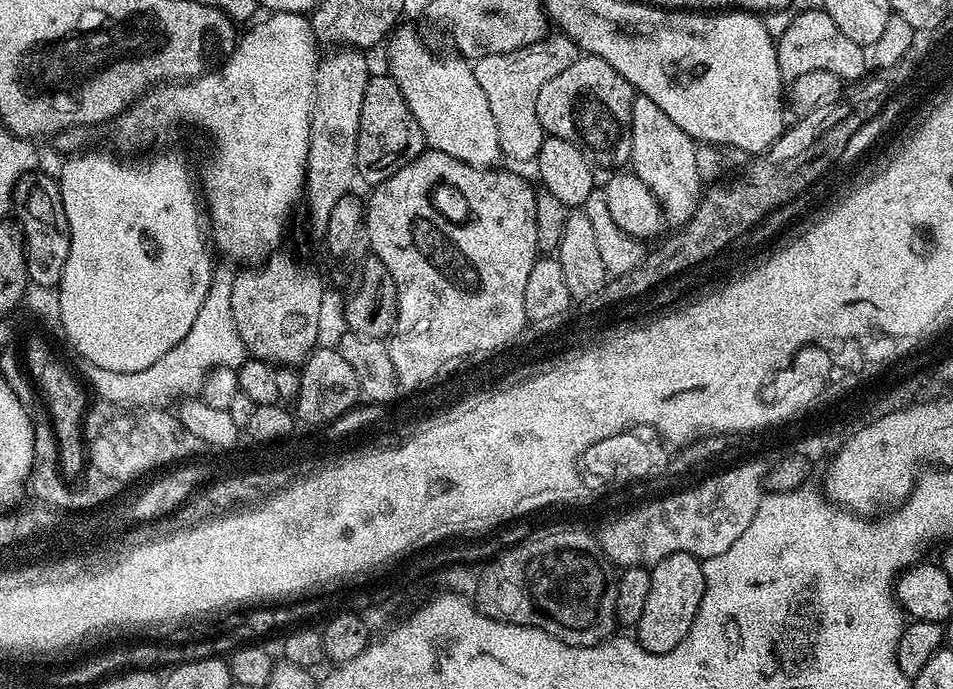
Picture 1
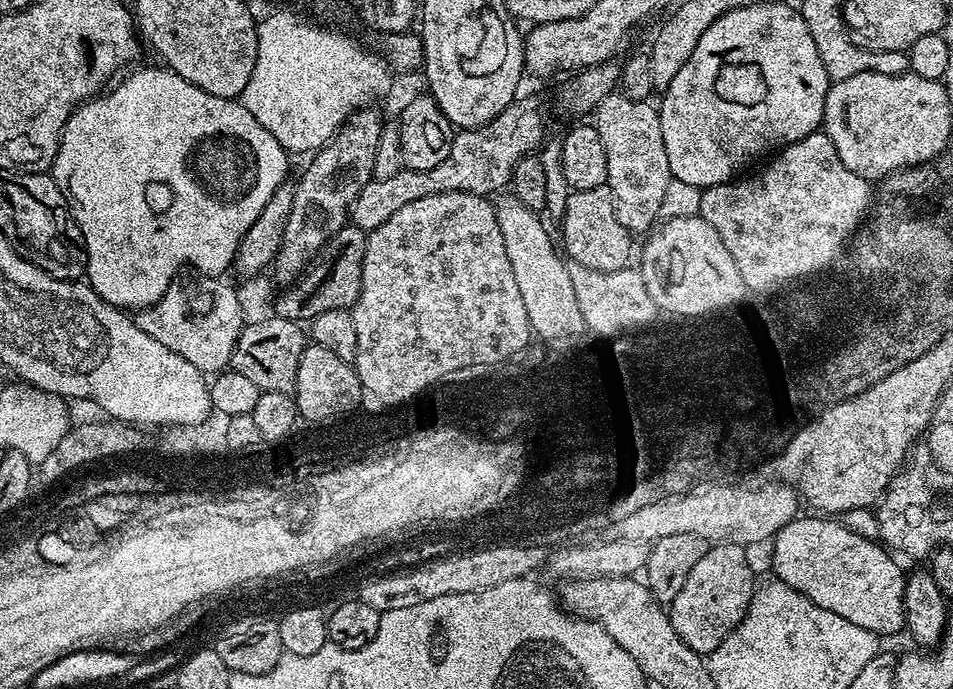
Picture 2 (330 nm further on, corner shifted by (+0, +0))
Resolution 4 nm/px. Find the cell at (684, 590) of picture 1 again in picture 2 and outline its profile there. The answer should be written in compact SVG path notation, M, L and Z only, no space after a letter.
M739 544L709 547L702 558L698 558L694 570L686 574L682 588L672 599L667 609L668 617L678 638L682 638L690 650L701 654L712 652L740 625L740 619L744 617L754 591L752 568L744 552L747 551Z

